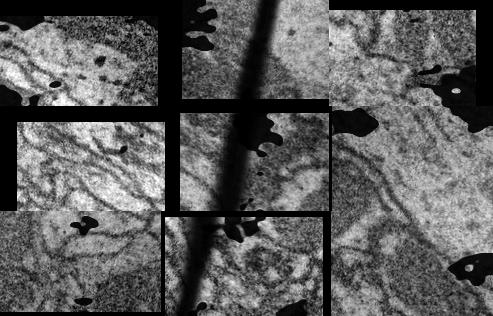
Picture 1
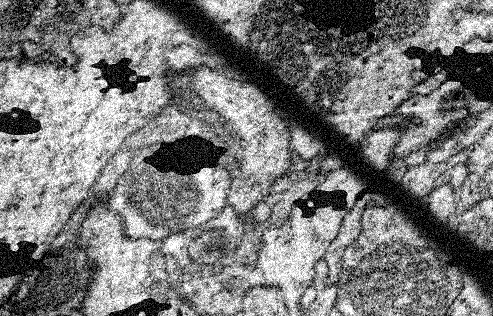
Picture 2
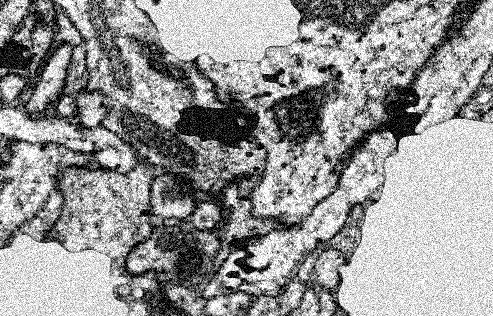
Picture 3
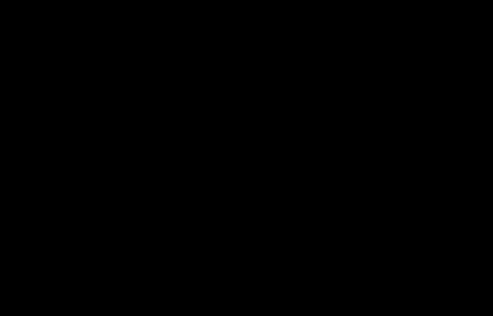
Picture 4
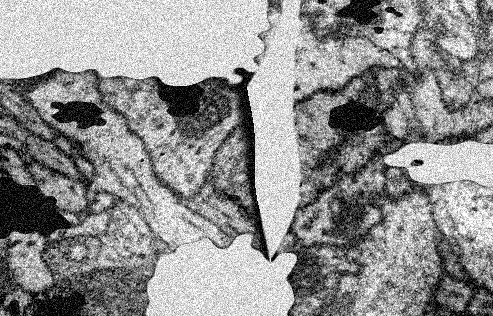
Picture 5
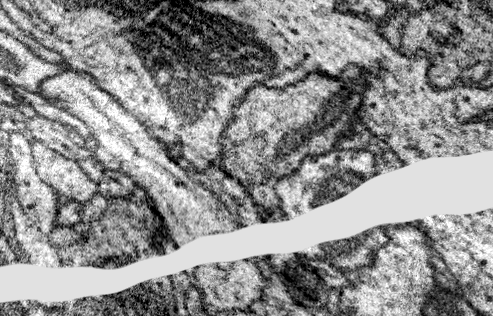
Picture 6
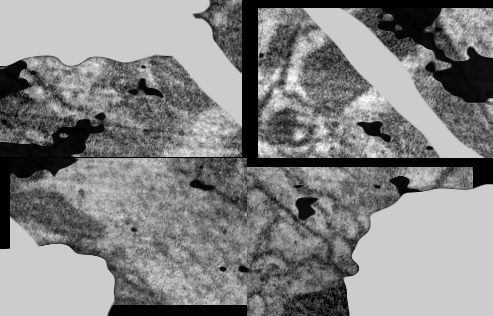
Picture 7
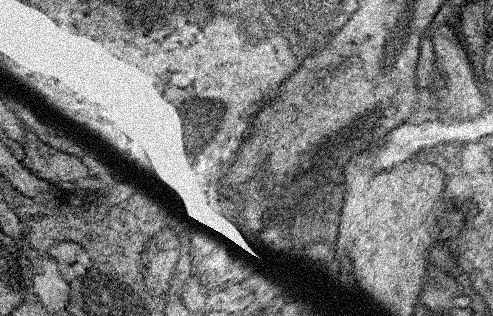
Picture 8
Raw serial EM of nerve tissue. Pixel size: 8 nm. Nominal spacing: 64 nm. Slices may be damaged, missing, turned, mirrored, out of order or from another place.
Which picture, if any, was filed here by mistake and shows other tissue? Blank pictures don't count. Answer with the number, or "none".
none

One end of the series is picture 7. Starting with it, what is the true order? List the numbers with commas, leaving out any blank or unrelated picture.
7, 1, 2, 6, 5, 3, 8

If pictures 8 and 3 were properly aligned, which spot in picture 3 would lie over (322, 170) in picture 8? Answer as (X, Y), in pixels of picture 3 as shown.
(172, 164)

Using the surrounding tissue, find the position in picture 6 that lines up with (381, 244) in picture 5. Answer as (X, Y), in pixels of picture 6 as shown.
(380, 262)

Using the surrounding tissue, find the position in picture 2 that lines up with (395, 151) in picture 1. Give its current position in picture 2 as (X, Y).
(97, 135)

